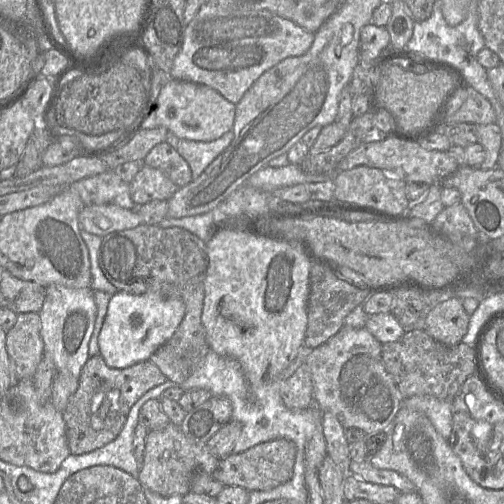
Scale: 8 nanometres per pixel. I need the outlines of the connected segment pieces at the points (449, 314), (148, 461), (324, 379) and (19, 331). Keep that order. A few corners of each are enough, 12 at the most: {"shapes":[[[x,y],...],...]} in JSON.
{"shapes":[[[453,297],[429,309],[422,329],[445,346],[461,343],[470,320]],[[170,422],[148,432],[138,480],[184,496],[219,460]],[[365,327],[310,350],[314,403],[385,432],[403,398]],[[38,313],[17,315],[6,350],[18,379],[31,379],[44,354]]]}

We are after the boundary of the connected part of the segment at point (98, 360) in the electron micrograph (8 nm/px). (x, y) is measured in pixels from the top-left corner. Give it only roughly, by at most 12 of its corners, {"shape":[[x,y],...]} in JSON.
{"shape":[[149,360],[81,369],[63,411],[72,455],[115,440],[165,375]]}

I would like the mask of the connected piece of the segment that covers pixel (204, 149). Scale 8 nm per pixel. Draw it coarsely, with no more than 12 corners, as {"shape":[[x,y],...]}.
{"shape":[[233,131],[207,142],[179,140],[192,180],[230,145]]}

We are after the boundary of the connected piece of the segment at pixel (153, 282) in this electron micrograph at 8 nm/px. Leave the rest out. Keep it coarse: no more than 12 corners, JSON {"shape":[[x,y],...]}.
{"shape":[[140,224],[102,237],[118,291],[184,302],[167,343],[189,376],[210,349],[201,321],[206,242]]}

